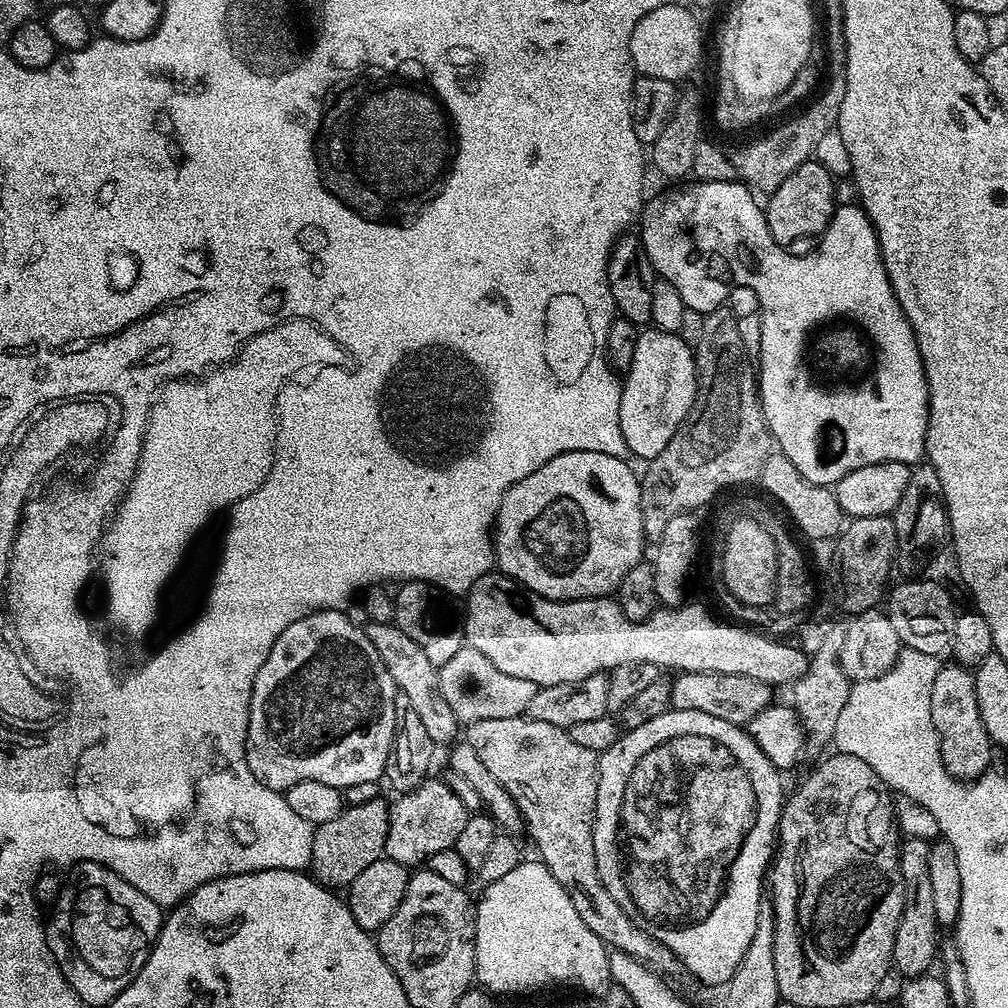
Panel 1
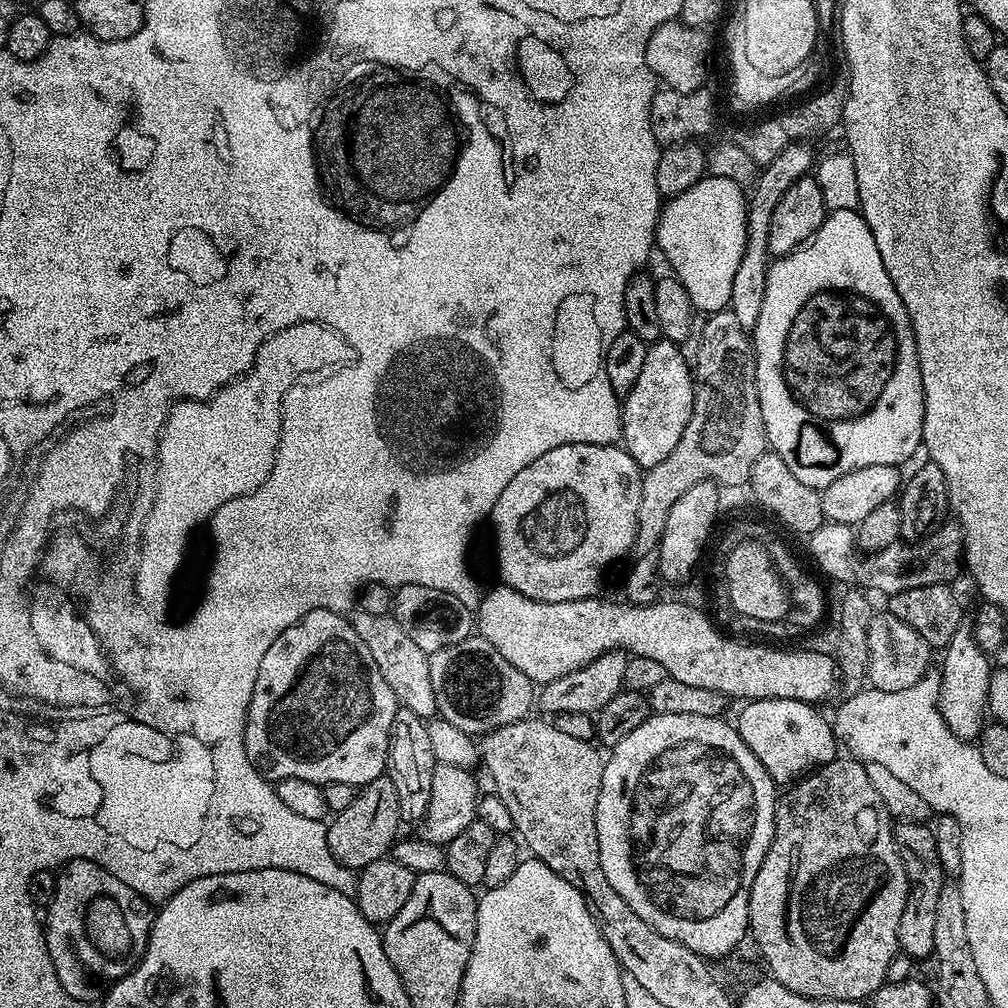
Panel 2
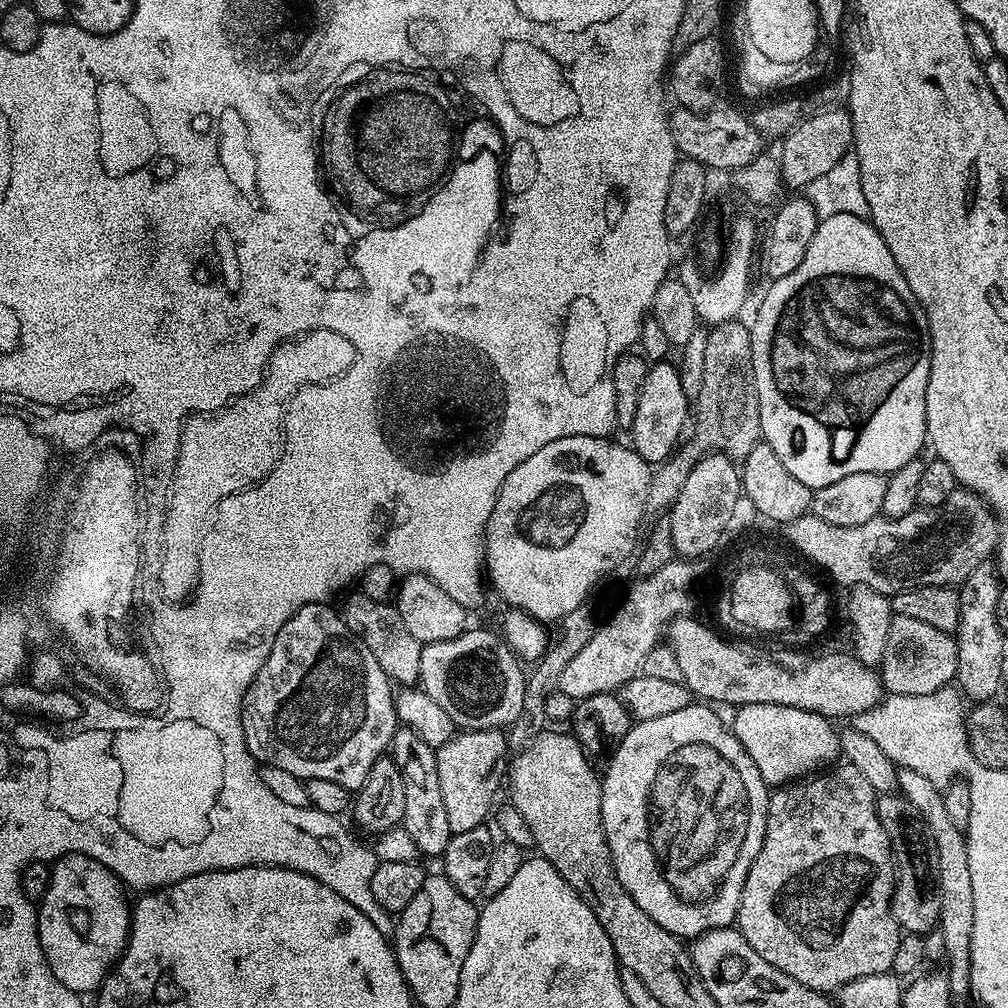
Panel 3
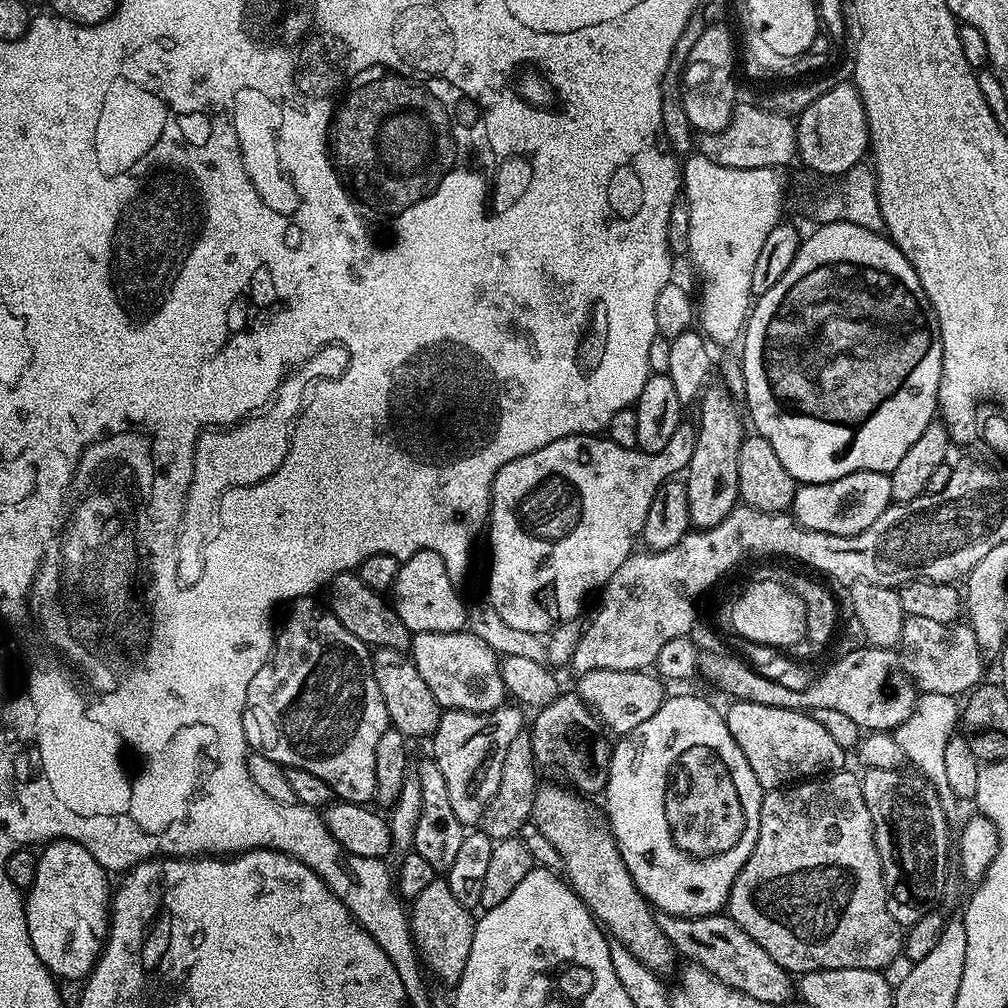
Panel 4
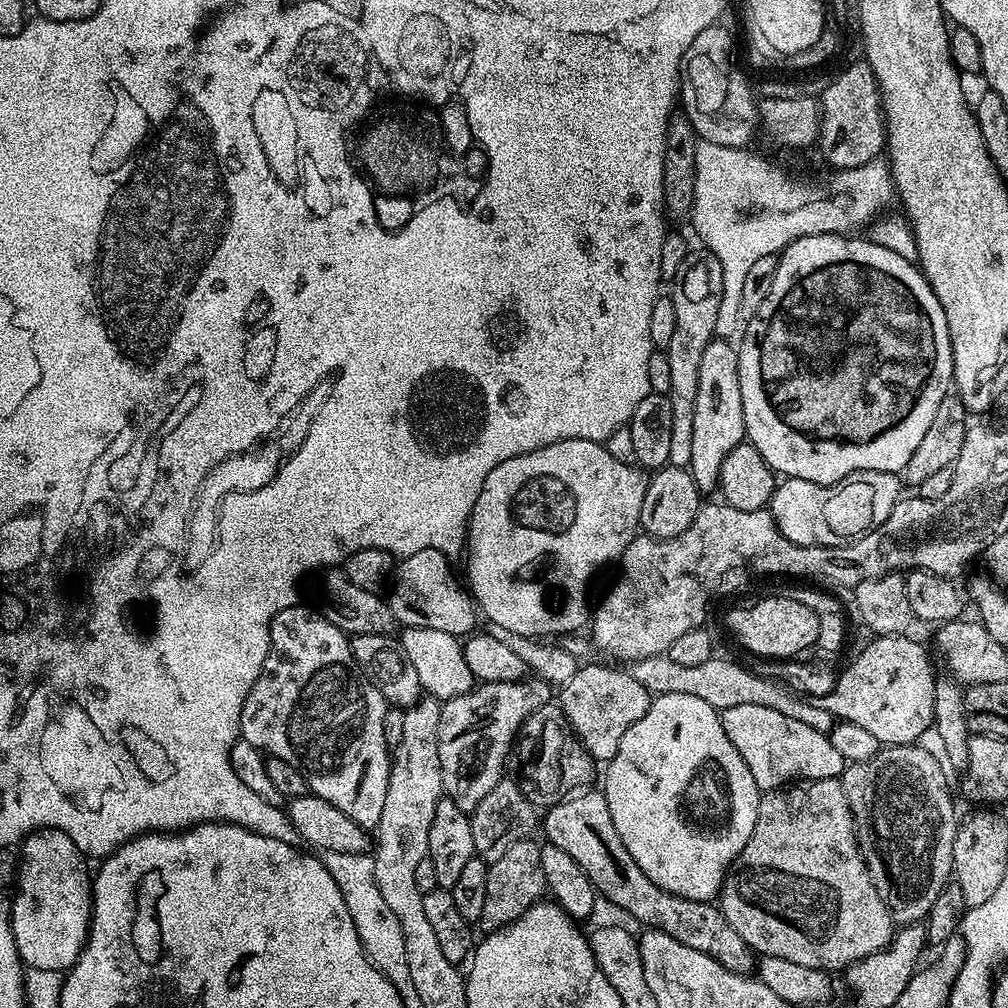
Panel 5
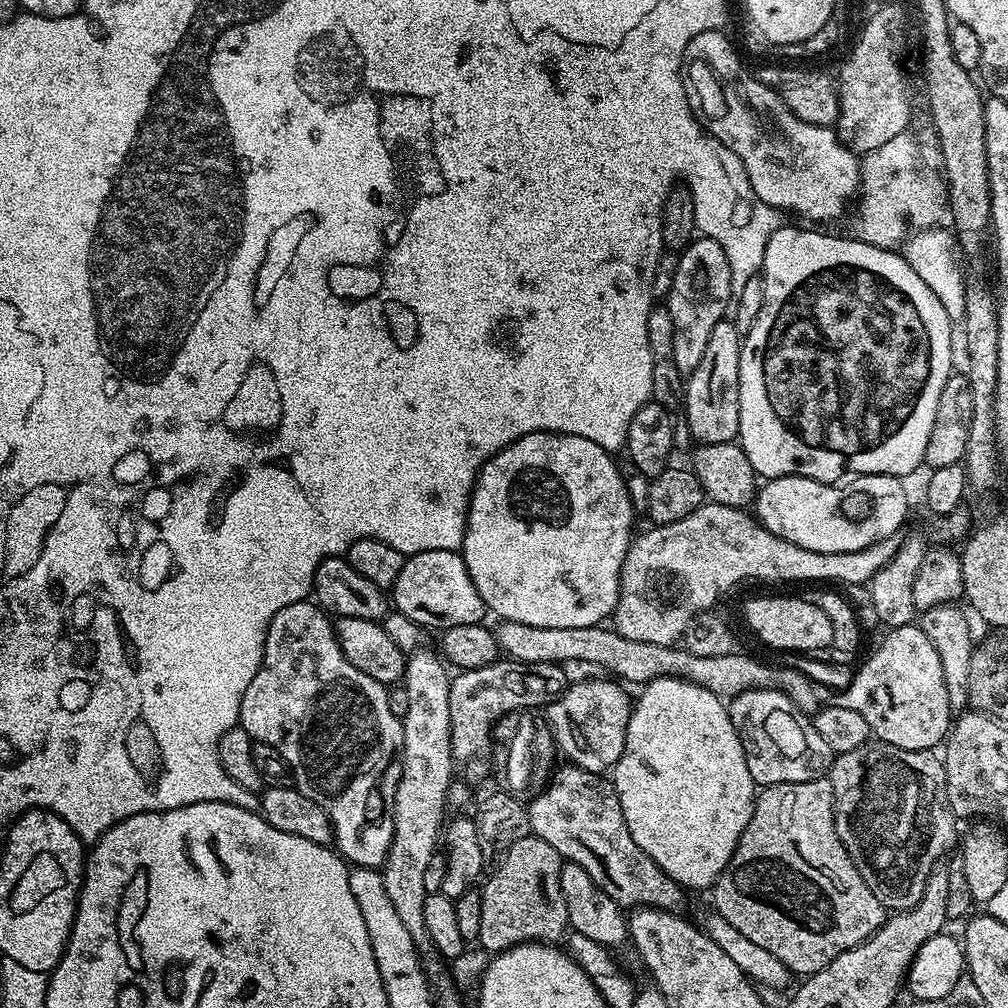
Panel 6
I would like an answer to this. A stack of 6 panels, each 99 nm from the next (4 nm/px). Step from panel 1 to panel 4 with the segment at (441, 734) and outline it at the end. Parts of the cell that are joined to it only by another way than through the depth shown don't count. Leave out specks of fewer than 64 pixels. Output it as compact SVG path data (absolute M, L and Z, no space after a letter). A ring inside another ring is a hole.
M355 571L340 572L332 577L327 592L327 607L338 618L338 622L342 622L342 626L346 626L346 630L350 630L350 634L357 636L362 643L373 649L393 648L399 652L411 649L413 632L404 625L402 618L398 618L391 603L381 593L370 590L370 586L366 586L366 582L362 582Z

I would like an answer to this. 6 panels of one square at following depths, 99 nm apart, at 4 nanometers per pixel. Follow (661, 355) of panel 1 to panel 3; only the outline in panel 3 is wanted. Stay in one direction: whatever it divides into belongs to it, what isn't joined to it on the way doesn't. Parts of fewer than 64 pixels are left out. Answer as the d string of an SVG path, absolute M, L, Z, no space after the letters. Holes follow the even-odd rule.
M672 362L653 363L647 369L641 393L638 394L637 413L630 431L631 447L636 449L645 464L659 466L677 451L681 443L680 431L687 420L689 423L690 396L684 393L684 380L679 370Z

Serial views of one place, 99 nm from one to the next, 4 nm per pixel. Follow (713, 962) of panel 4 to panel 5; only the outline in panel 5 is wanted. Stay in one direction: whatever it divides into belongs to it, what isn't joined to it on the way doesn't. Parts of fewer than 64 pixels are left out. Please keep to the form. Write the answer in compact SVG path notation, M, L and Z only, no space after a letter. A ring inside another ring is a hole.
M584 790L579 794L569 795L557 804L553 804L543 813L542 826L547 843L558 846L578 862L578 866L588 876L588 881L596 887L597 893L604 896L616 908L629 912L645 929L660 929L671 938L677 939L691 949L704 951L710 958L716 959L730 971L748 974L754 968L754 953L748 943L737 934L734 926L726 922L726 918L715 903L706 900L691 900L670 894L670 890L662 890L662 886L654 886L646 874L642 874L642 866L630 858L630 850L622 846L622 838L618 838L618 830L614 830L614 818L610 818L610 806L606 802L603 791Z

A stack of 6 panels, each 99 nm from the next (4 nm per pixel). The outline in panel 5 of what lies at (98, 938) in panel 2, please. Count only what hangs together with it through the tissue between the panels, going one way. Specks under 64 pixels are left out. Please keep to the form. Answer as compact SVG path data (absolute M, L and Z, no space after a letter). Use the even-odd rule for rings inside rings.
M41 828L35 832L28 833L22 841L22 855L19 857L19 876L16 877L14 883L14 891L16 893L10 896L10 915L12 918L12 933L14 934L14 942L16 949L20 955L21 961L28 968L37 968L38 970L54 970L63 973L65 970L75 964L76 959L80 957L80 951L84 948L84 944L88 941L88 925L92 922L92 880L90 879L90 868L86 863L85 857L82 855L81 849L70 838L70 834L66 834L62 828Z

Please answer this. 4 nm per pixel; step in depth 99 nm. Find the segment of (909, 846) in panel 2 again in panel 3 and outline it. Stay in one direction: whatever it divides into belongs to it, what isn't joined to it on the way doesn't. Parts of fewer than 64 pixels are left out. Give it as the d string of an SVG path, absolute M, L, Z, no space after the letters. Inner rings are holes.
M880 794L876 798L878 822L888 835L892 847L892 865L896 871L896 885L892 891L892 917L908 934L928 934L940 923L940 893L934 883L930 867L936 862L936 848L928 832L928 823L914 810L903 794Z

